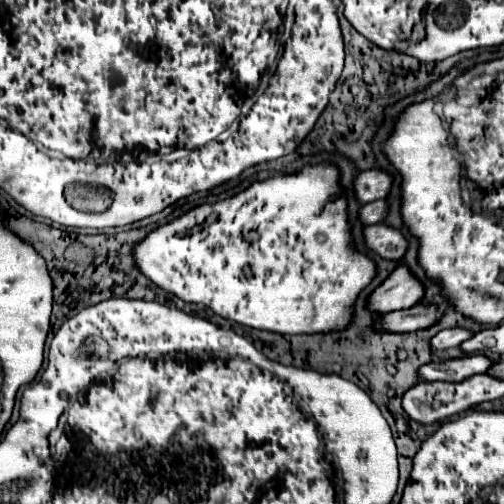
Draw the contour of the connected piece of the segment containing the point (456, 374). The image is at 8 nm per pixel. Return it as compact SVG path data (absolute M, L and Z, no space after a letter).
M465 355L447 361L433 361L419 369L423 381L463 381L475 373L487 373L493 361L485 355Z

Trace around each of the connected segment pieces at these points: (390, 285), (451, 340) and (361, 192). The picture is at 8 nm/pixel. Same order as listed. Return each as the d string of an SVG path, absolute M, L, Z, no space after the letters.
M401 263L369 297L369 309L379 313L389 313L397 309L409 309L417 305L425 295L425 287L411 273L411 269Z
M453 327L453 329L443 329L431 339L433 349L449 349L449 347L459 347L461 341L467 341L473 337L473 331L463 329L463 327Z
M385 169L361 171L355 179L355 197L361 203L371 203L377 199L385 199L393 187L393 175Z

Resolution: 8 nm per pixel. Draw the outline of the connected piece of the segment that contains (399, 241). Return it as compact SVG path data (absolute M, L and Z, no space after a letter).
M383 223L365 227L365 243L371 251L393 261L401 261L409 249L409 241L401 235L401 231Z

